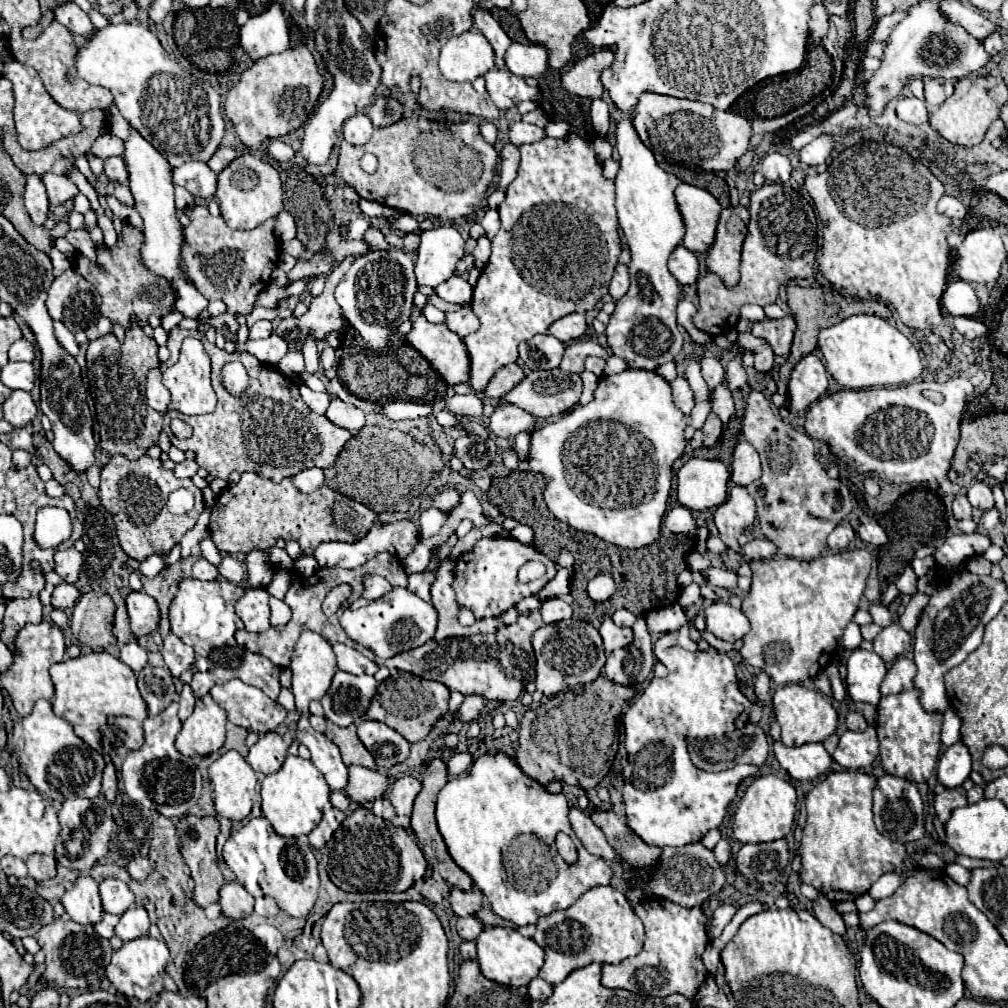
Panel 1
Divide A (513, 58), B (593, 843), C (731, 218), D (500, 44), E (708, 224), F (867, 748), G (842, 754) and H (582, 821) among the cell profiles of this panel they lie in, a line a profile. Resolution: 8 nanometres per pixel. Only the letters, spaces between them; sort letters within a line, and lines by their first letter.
A
B H
C
D
E
F G

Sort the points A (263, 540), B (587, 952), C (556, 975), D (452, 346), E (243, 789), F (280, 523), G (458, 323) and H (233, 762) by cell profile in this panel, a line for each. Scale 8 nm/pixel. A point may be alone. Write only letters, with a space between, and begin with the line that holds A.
A F
B C
D
E H
G

